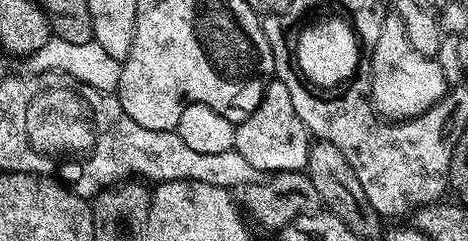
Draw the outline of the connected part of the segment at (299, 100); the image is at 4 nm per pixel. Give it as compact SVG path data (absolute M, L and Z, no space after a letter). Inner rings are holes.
M287 21L284 28L278 28L270 34L270 47L274 53L274 73L277 81L283 82L288 88L289 95L292 96L292 108L296 108L296 116L300 116L300 120L304 120L306 129L310 131L315 139L327 142L328 144L336 144L336 148L340 148L340 153L344 156L344 160L348 160L348 164L352 168L352 172L356 172L356 180L360 182L360 188L364 190L364 196L368 198L368 204L372 204L372 208L380 216L386 214L390 220L398 220L401 214L406 214L409 210L418 212L422 207L429 206L431 203L437 203L443 195L438 191L438 182L434 182L432 178L422 178L418 174L418 122L410 122L410 126L378 126L378 122L374 122L374 118L370 118L370 110L366 110L366 98L362 98L362 94L366 94L366 54L370 54L372 49L378 48L380 45L376 43L374 38L366 38L362 40L362 36L372 36L368 32L350 32L352 40L354 40L354 66L344 82L344 108L340 106L340 98L324 98L324 92L332 92L332 90L322 90L326 86L332 84L320 84L314 82L302 68L300 64L300 40L294 46L294 38L296 34L287 32L285 28L292 28L292 23Z

